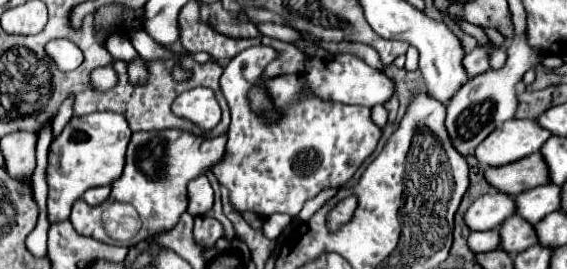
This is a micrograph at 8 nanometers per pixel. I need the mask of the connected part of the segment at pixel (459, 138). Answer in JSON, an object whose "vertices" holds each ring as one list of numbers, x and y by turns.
{"vertices":[[515,35,507,47,507,63,505,67,493,71,485,71,473,79,469,79,449,101,447,105,447,117,445,127,449,133,449,139,453,147,467,157,471,151,475,151,477,143,481,143,495,127,505,123,507,119,513,119,517,109,517,97,515,97,515,85,521,81,523,73,533,67,533,63,539,63,541,57,545,57,541,51,533,51,525,43,525,35]]}

